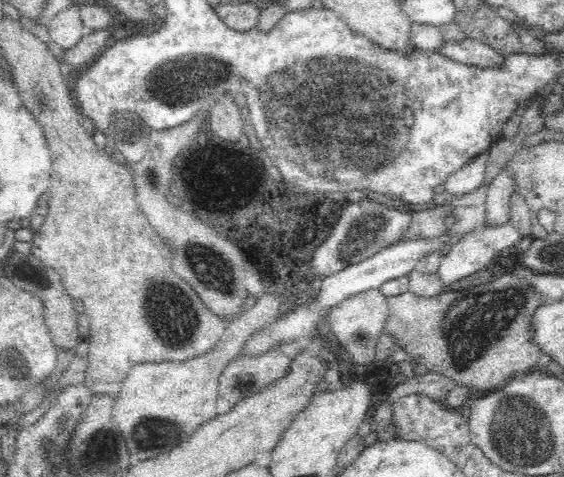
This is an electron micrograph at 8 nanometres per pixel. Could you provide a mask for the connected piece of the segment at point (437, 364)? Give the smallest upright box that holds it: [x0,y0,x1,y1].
[385,270,548,399]

